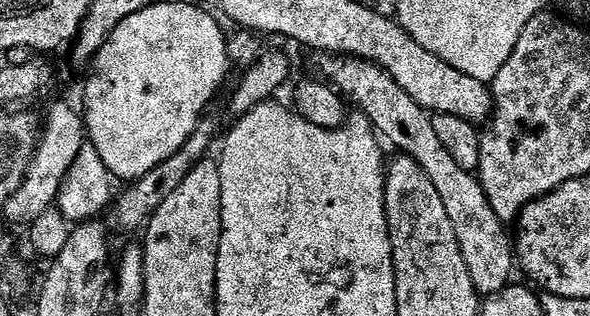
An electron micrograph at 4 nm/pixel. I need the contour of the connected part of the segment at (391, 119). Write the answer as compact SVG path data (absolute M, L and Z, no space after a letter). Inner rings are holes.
M356 58L356 79L360 79L360 91L356 91L354 103L357 110L367 117L373 130L385 142L390 141L402 150L399 152L422 168L442 197L476 291L482 297L491 297L505 291L512 281L512 269L516 267L514 251L509 236L508 239L506 237L507 230L494 213L479 178L458 165L439 140L432 115L420 107L385 70L372 62Z

